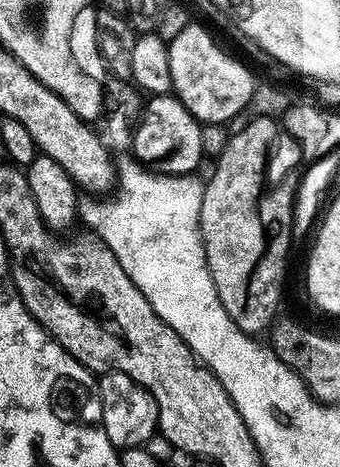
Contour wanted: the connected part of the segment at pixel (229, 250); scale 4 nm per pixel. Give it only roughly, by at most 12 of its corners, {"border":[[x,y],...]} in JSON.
{"border":[[277,118],[229,136],[202,195],[200,234],[226,315],[265,332],[281,304],[259,203]]}

